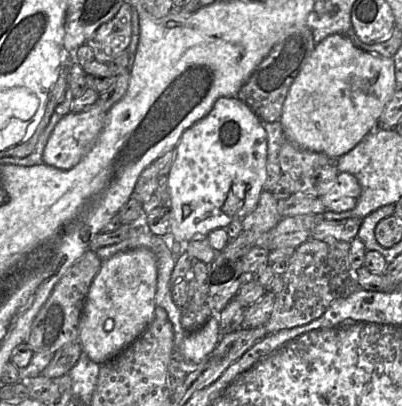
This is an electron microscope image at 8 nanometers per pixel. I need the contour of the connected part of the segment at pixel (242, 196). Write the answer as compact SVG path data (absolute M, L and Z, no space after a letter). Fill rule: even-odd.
M222 97L216 100L210 113L202 117L192 127L187 129L180 138L179 143L175 147L175 158L168 174L169 200L167 206L171 212L171 230L168 233L179 243L187 243L196 237L206 237L210 232L216 229L226 228L233 220L242 220L250 212L252 212L259 202L261 193L264 191L264 183L266 180L266 162L267 162L267 141L266 132L260 125L260 119L236 97ZM228 200L238 200L238 210L233 215L227 215L223 211L223 206Z

